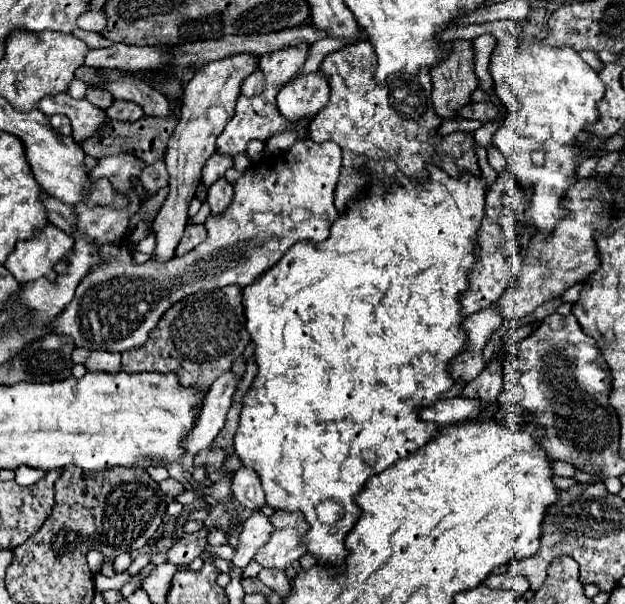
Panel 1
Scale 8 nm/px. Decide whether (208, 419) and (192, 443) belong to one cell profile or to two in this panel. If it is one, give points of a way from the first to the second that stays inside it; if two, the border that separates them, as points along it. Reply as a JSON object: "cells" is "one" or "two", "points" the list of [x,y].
{"cells":"one","points":[[202,431]]}

